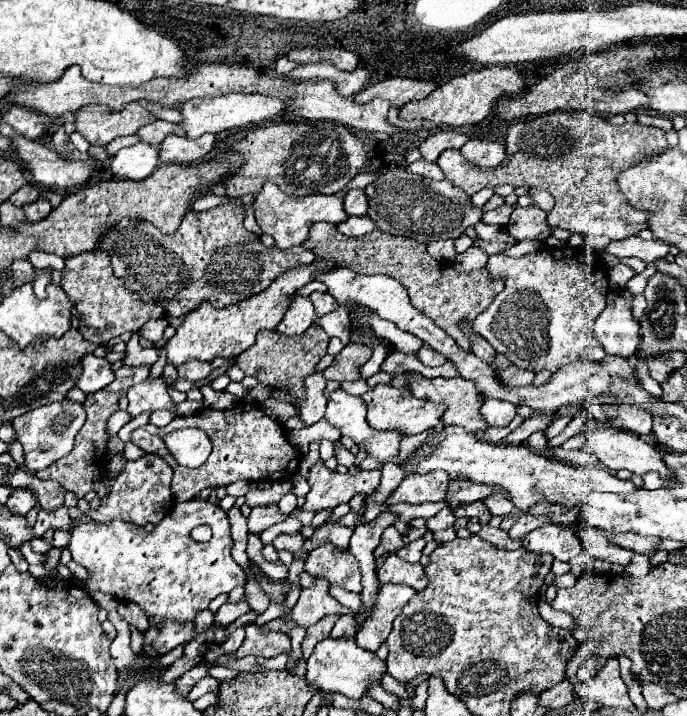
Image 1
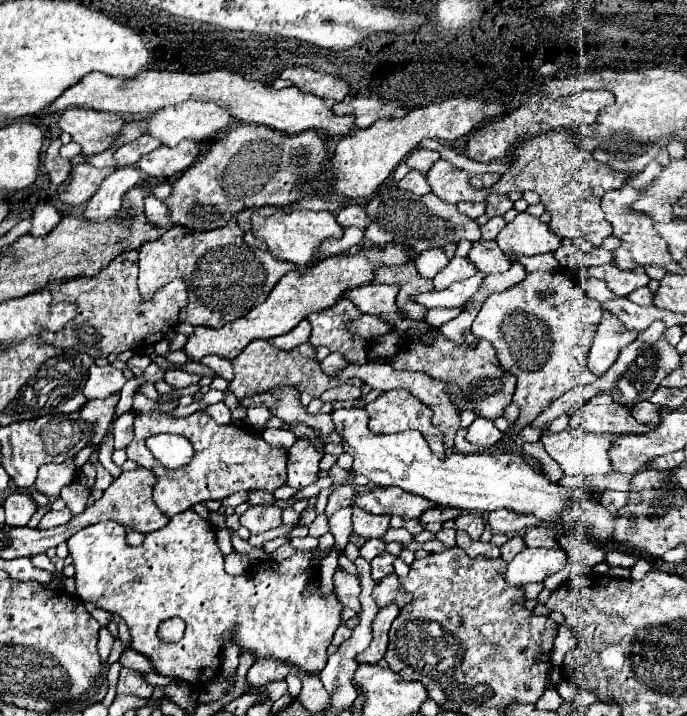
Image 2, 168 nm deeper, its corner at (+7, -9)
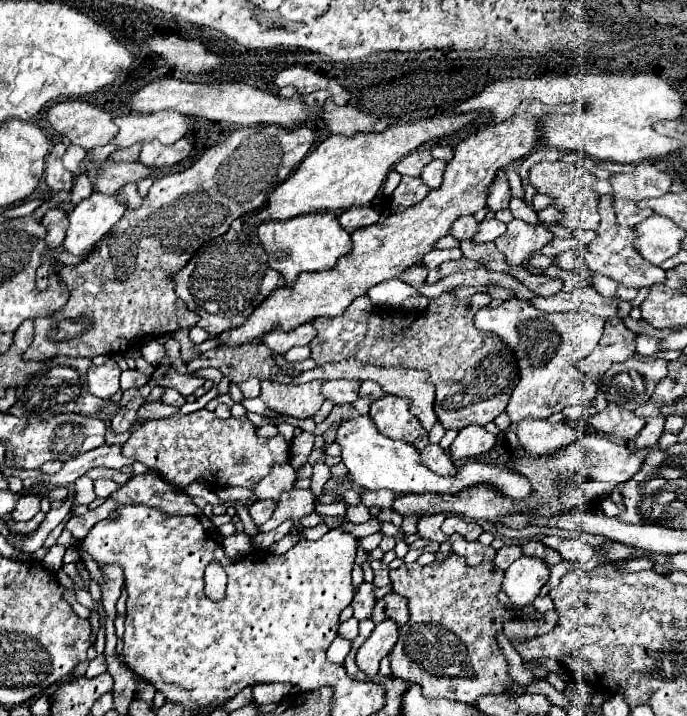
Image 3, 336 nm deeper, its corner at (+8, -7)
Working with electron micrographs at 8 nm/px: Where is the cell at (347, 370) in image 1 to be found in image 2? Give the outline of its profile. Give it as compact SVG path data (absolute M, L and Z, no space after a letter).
M343 383L343 385L337 385L337 387L333 387L333 389L329 389L329 391L325 391L323 395L321 395L321 399L323 401L339 401L339 399L359 399L361 397L361 389L359 387L355 387L355 385L347 385L347 383Z

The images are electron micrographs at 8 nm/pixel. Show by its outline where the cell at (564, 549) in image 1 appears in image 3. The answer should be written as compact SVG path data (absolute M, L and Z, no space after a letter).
M522 555L506 569L502 591L514 605L530 605L540 587L548 581L548 575L550 567L544 565L544 561L540 561L538 557Z

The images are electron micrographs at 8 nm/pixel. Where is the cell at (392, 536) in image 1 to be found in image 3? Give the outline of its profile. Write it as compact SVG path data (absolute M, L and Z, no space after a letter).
M382 559L372 561L372 569L374 569L374 585L382 587L382 585L388 585L390 583L390 577L388 577L390 569L388 569L386 563L382 563Z

